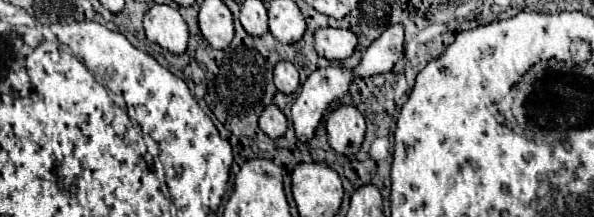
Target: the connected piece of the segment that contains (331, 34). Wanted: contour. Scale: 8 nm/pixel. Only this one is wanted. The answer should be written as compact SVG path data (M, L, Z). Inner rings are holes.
M318 28L314 32L314 46L318 56L326 60L344 60L356 48L356 34L344 28Z

